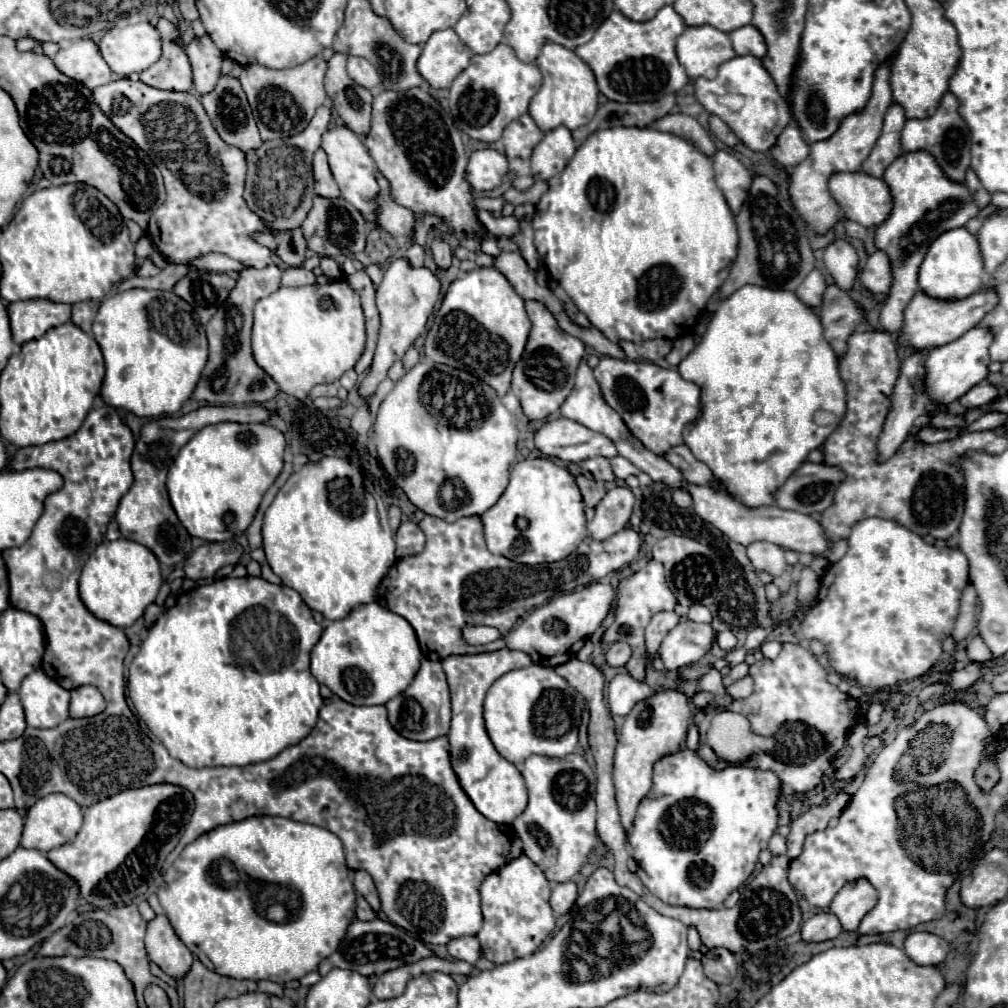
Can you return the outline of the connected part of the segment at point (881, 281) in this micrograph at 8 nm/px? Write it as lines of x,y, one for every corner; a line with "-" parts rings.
877,250
867,260
867,266
861,274
861,284
867,290
879,294
879,292
889,292
891,282
893,282
893,278
891,278
891,260
887,258
887,254

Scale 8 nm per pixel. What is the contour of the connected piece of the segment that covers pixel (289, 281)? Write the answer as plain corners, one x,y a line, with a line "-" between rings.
303,266
299,268
287,268
283,272
283,280
285,286
305,286
305,284
315,284
315,274

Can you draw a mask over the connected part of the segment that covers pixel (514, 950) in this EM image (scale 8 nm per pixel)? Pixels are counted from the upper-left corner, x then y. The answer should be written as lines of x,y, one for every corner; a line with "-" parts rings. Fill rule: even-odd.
525,854
491,872
483,880
479,894
485,922
477,938
481,942
483,956
493,964
507,964
533,954
555,928
555,916
549,906
549,880

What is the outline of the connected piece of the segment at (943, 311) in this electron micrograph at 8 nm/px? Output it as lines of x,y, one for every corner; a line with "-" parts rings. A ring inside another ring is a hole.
981,286
975,294
963,298
963,300
931,298
923,290
919,290
905,308
905,324
903,324
903,334
901,334
899,342
905,348
909,346
913,350
929,350
933,346
947,344
947,342
959,338
963,332
977,326
985,318
985,314
995,308
995,302
999,302
997,290
985,288
985,286

